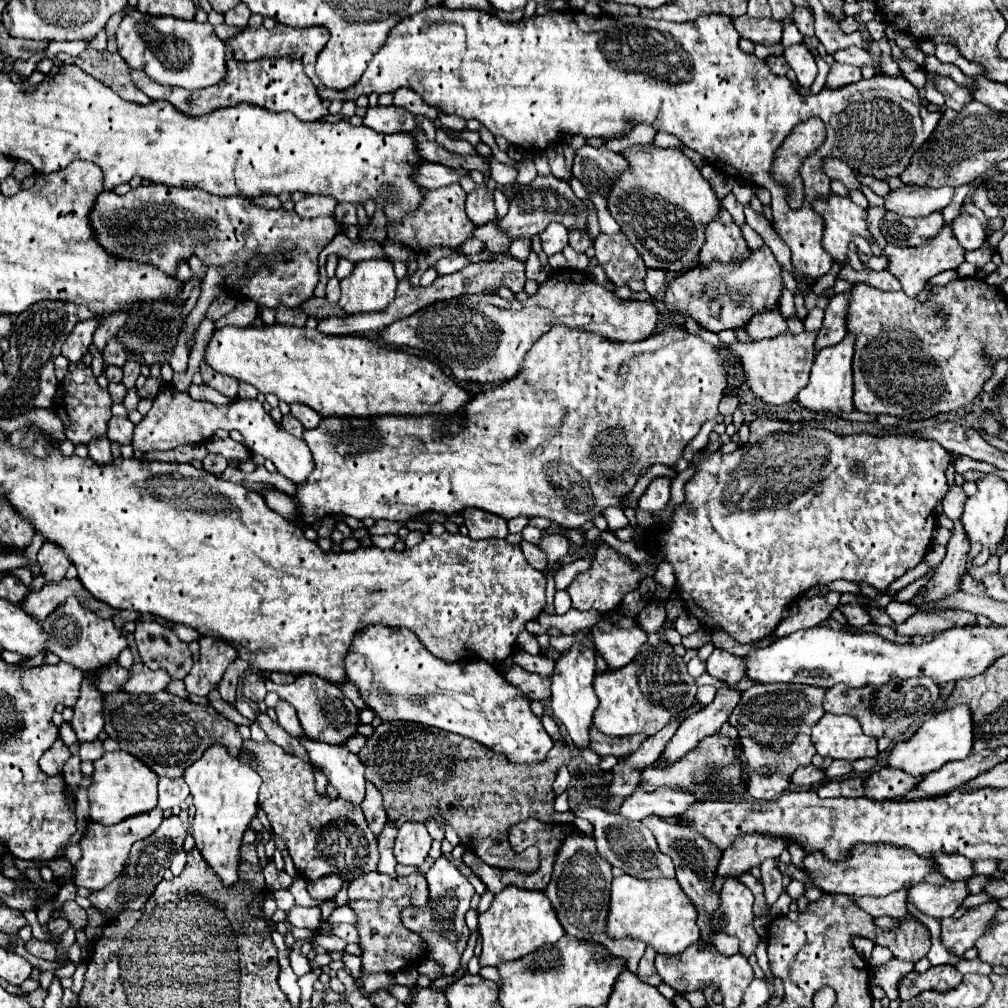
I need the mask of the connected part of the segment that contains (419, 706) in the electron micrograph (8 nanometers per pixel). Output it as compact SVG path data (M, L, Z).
M369 624L353 636L353 644L345 656L345 674L351 684L357 686L365 706L383 722L405 720L425 726L433 726L445 732L455 732L465 738L473 738L479 744L505 754L513 764L535 766L545 760L553 746L551 736L541 726L541 720L531 712L529 700L521 696L519 688L507 684L507 680L497 672L497 668L485 660L459 660L445 662L431 656L425 646L409 628L391 628L381 624Z

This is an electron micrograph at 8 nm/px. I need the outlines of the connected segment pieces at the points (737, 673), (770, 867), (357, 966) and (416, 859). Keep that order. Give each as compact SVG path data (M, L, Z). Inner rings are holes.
M715 648L713 654L707 658L707 670L711 676L725 680L727 684L737 684L745 676L745 658L733 656L725 650Z
M765 860L761 864L761 882L765 886L765 900L767 900L767 906L773 906L775 900L779 898L783 886L781 886L781 872L777 870L777 864L775 860Z
M343 952L343 964L345 964L345 968L347 968L349 972L355 974L355 978L359 976L359 972L361 972L361 958L359 958L359 956L351 956L351 954Z
M405 822L395 840L395 858L399 864L419 866L431 848L431 836L421 822Z

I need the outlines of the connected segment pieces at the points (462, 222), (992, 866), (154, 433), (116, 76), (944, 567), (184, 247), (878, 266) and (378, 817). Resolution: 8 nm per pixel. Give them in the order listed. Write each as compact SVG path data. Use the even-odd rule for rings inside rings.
M451 184L437 190L425 190L423 200L415 212L405 214L401 220L387 220L389 240L413 248L415 252L419 250L425 252L435 246L459 250L459 246L463 246L465 240L473 238L473 230L475 230L475 224L465 214L465 196L467 194L459 184Z
M973 860L971 864L977 874L985 874L985 876L991 876L997 870L997 860Z
M165 386L153 408L143 416L143 420L135 426L133 434L133 448L143 452L153 450L173 450L181 444L203 444L209 440L217 430L239 430L245 438L249 450L257 456L271 460L279 474L289 478L295 484L301 484L313 470L313 458L307 444L301 438L291 436L285 432L263 408L259 400L235 400L227 406L215 406L211 402L193 400L187 392L179 392L173 386ZM207 436L207 438L205 438Z
M87 48L77 58L71 58L67 54L59 54L59 60L63 64L75 64L89 76L95 76L105 86L113 88L123 100L135 102L135 104L149 104L151 100L131 82L129 78L129 64L121 58L119 52L109 50L95 50Z
M957 520L955 528L951 530L953 536L947 544L947 556L941 562L941 566L935 568L935 576L931 582L911 600L911 604L917 604L921 612L935 612L941 608L931 608L933 600L941 600L941 596L949 596L949 592L959 592L959 580L967 570L967 556L969 556L969 538L965 534L963 522Z
M163 184L139 186L125 196L101 192L89 212L89 224L109 256L151 264L167 276L175 276L177 262L191 256L213 268L235 262L235 270L225 276L227 288L237 288L237 296L267 308L279 304L297 308L313 296L319 282L319 252L341 232L333 216L305 220L295 210L267 210L243 196L221 198L199 188L165 188ZM253 256L265 256L265 262L247 276Z
M857 251L858 256L862 263L870 270L873 271L882 271L885 270L888 264L888 260L884 254L884 251L881 251L881 255L879 256L868 256L861 251Z
M367 782L367 796L365 796L365 804L361 804L361 808L363 808L369 828L373 830L375 836L379 836L385 822L387 822L387 814L383 808L383 796L375 788L375 784L371 784L371 782Z

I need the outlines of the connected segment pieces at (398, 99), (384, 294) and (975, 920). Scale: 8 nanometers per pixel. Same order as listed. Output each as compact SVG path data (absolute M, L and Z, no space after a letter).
M397 90L393 96L395 96L395 100L393 100L395 106L407 108L409 112L413 112L413 114L417 114L417 116L425 116L425 118L431 120L431 122L435 122L437 116L439 116L439 110L435 110L435 108L429 106L429 104L425 104L415 92Z
M363 260L349 278L341 280L339 306L347 314L381 312L393 302L395 290L397 278L389 260Z
M985 902L975 906L961 918L943 918L941 920L941 940L949 952L955 956L963 956L963 952L975 946L981 932L985 932L993 920L993 914L999 910L999 904Z

